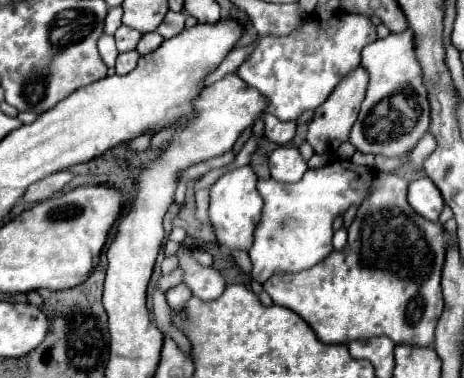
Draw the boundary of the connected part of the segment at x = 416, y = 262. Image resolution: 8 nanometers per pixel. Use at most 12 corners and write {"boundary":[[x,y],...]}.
{"boundary":[[378,173],[348,245],[266,293],[326,345],[432,347],[444,229]]}

